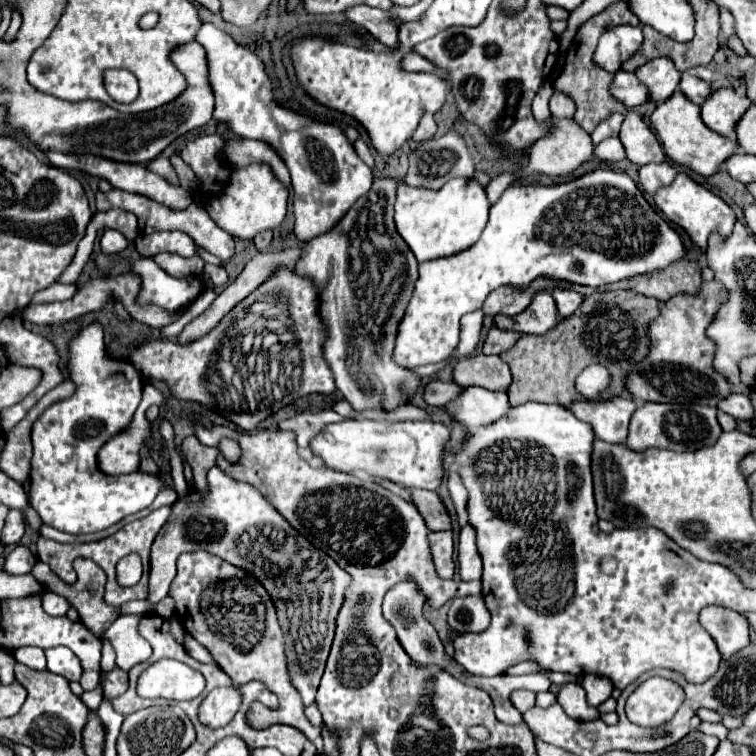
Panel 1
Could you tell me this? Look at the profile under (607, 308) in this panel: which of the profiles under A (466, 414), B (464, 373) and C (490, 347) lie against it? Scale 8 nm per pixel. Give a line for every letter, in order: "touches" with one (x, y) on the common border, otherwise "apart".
A: touches (508, 398)
B: touches (510, 371)
C: touches (512, 346)

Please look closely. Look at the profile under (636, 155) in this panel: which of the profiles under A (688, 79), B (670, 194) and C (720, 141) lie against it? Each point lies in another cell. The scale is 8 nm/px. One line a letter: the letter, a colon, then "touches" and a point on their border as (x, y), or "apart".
A: apart
B: apart
C: touches (659, 142)

